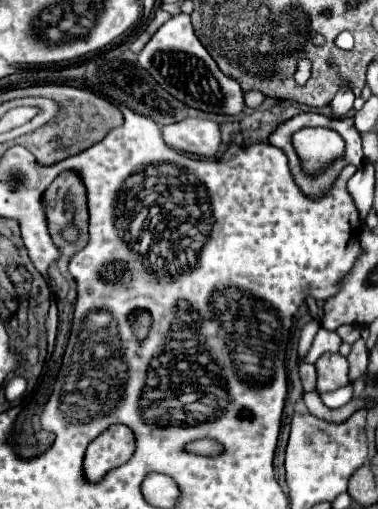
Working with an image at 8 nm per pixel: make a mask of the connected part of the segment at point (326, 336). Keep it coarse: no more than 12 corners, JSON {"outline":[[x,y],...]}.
{"outline":[[320,328],[306,362],[314,364],[326,352],[338,352],[336,332]]}

